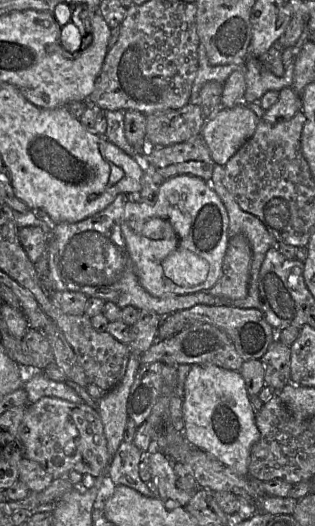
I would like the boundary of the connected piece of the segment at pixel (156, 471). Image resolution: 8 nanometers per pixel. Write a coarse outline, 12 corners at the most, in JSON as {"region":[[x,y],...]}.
{"region":[[146,453],[158,498],[185,507],[195,491],[176,486],[173,462]]}

